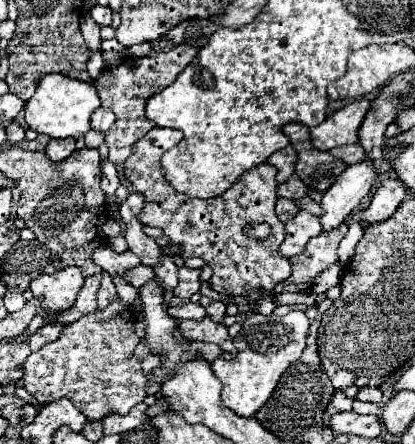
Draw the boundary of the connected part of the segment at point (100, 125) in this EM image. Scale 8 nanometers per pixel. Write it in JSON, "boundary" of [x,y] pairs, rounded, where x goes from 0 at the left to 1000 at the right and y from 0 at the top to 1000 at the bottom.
{"boundary":[[[239,243],[229,252],[229,261],[219,261],[219,288],[224,293],[239,293],[239,297],[258,297],[277,275],[277,257],[267,248],[253,248],[253,243]]]}

